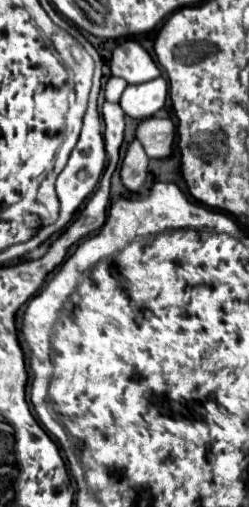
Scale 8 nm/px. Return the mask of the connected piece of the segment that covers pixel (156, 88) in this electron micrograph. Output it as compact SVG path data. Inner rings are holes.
M155 78L145 84L127 86L121 96L121 108L127 116L135 120L145 120L165 106L165 98L167 82L163 78Z

